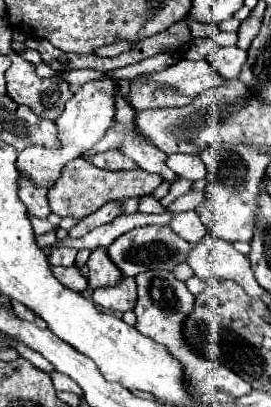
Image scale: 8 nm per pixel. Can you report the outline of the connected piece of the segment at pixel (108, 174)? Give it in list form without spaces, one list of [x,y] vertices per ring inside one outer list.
[[[75,158],[75,162],[69,162],[67,166],[63,166],[61,178],[49,190],[49,204],[51,204],[51,212],[59,214],[61,218],[71,216],[79,222],[87,214],[93,214],[95,210],[99,210],[107,202],[151,194],[161,182],[163,180],[159,178],[159,174],[151,174],[151,172],[141,170],[141,168],[111,172],[111,170],[99,170],[83,158]]]

